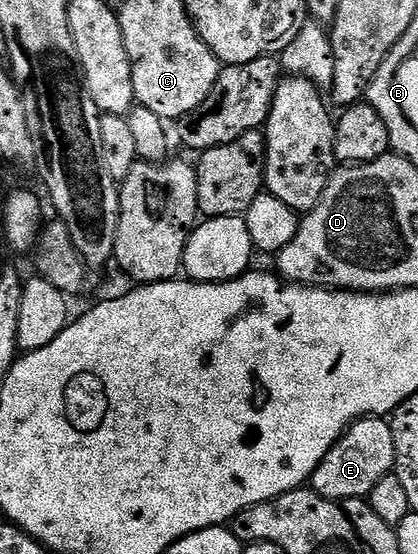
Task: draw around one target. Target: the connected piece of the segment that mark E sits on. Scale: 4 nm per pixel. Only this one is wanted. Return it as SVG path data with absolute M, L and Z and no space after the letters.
M361 417L354 421L343 438L321 459L313 471L309 485L317 495L330 501L350 503L366 498L395 467L395 448L390 420L381 417Z

